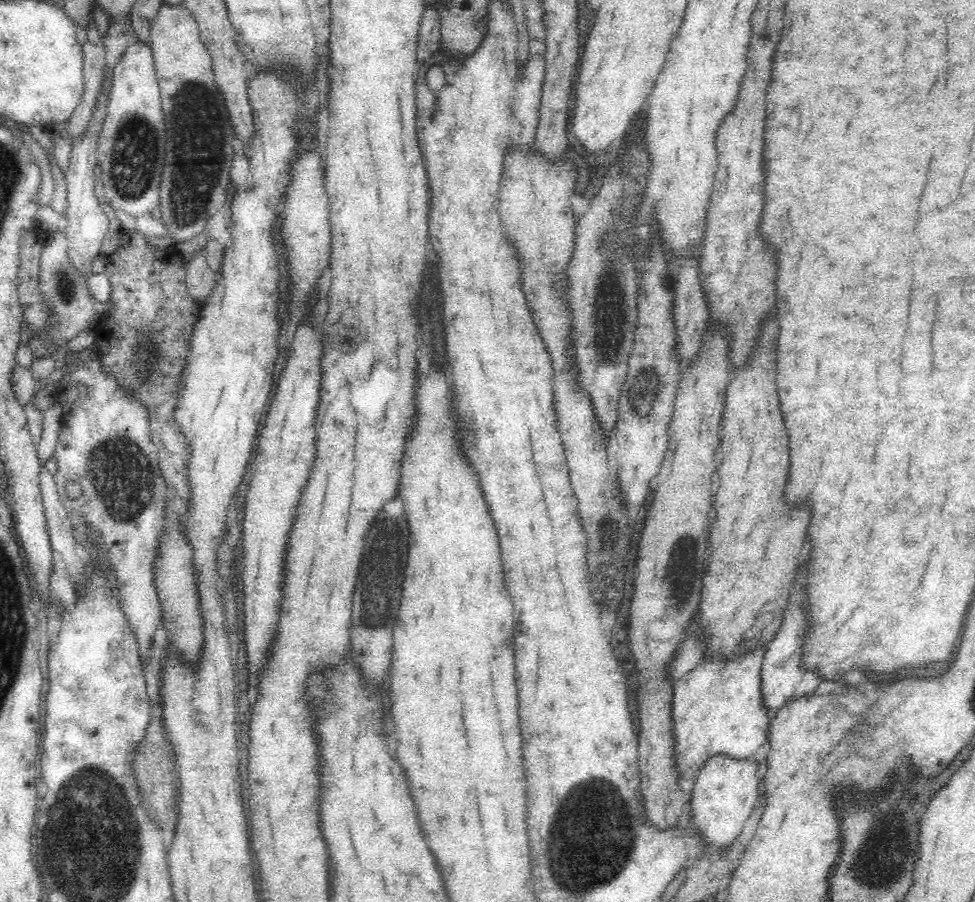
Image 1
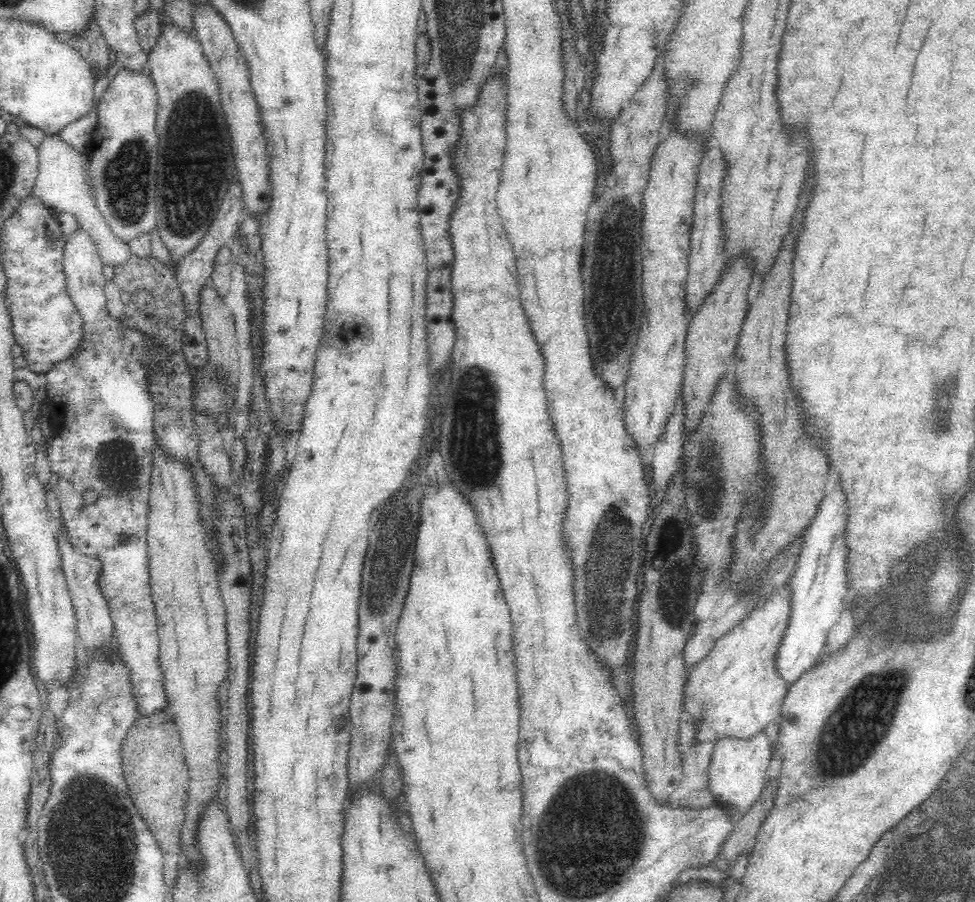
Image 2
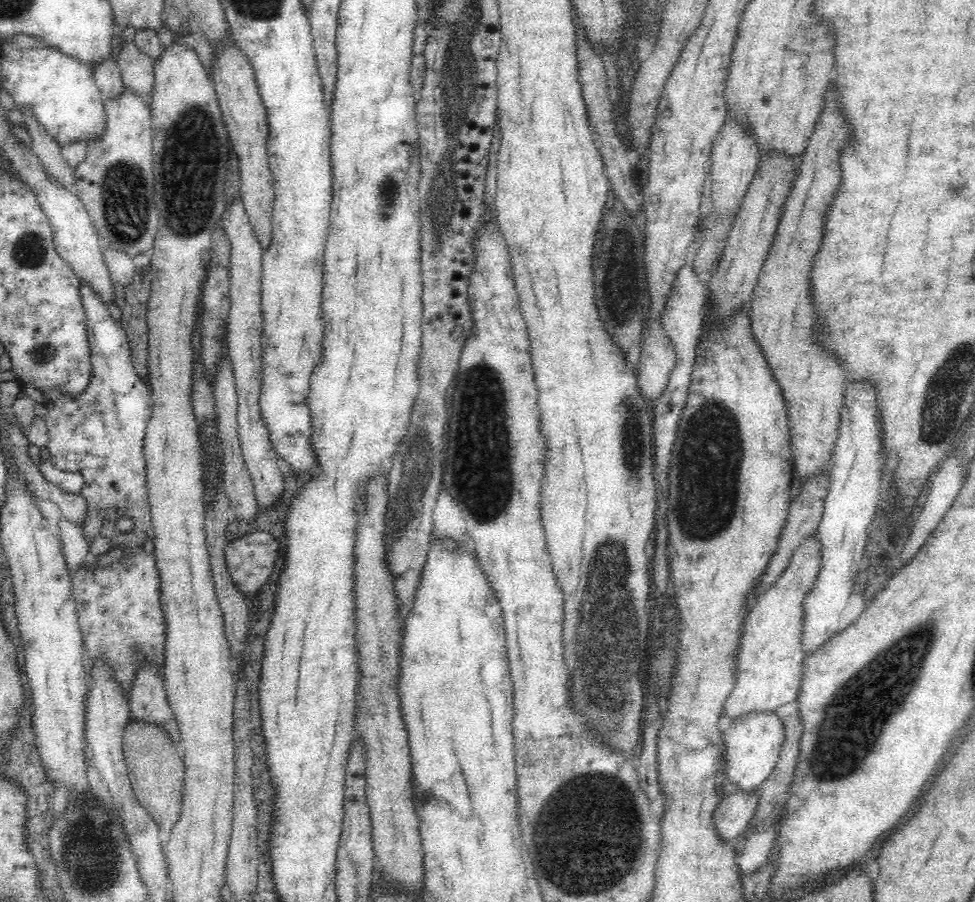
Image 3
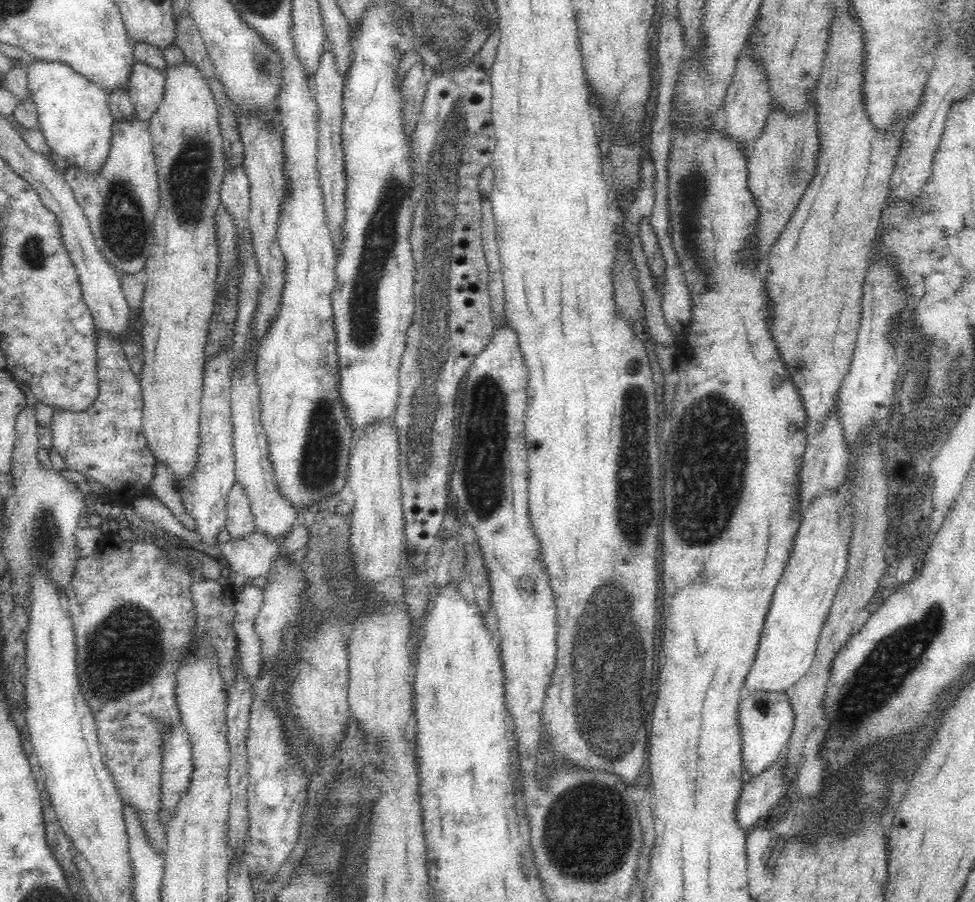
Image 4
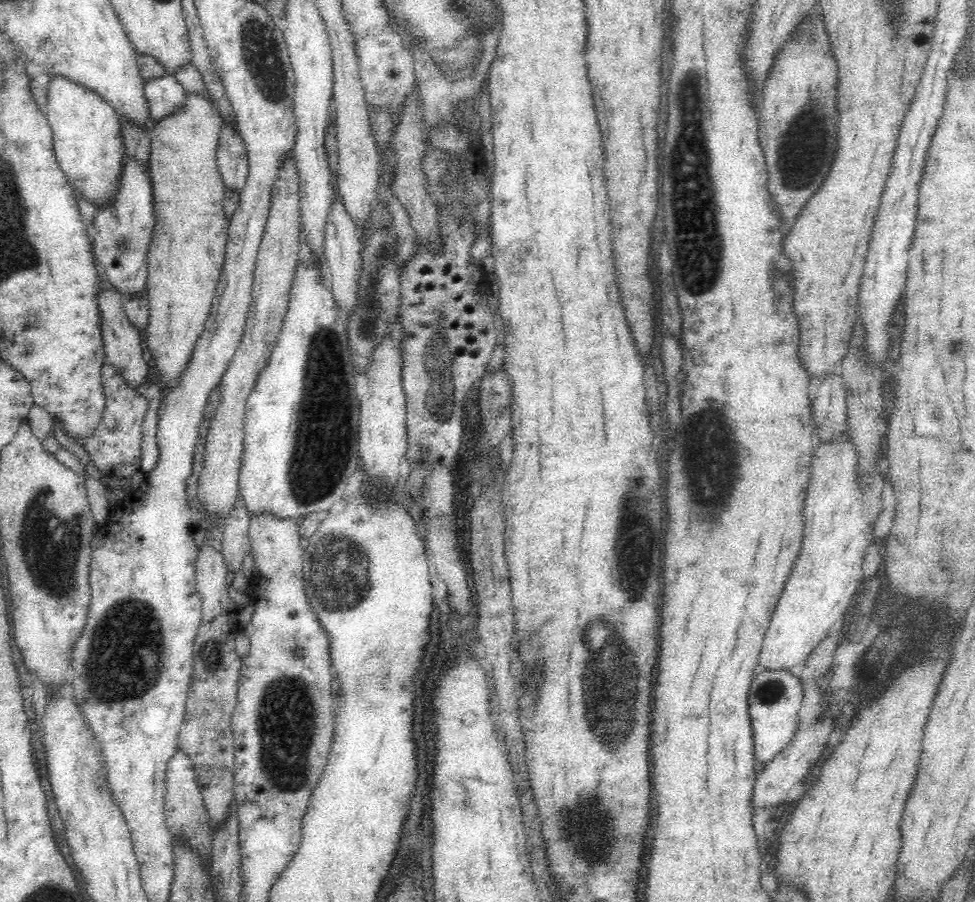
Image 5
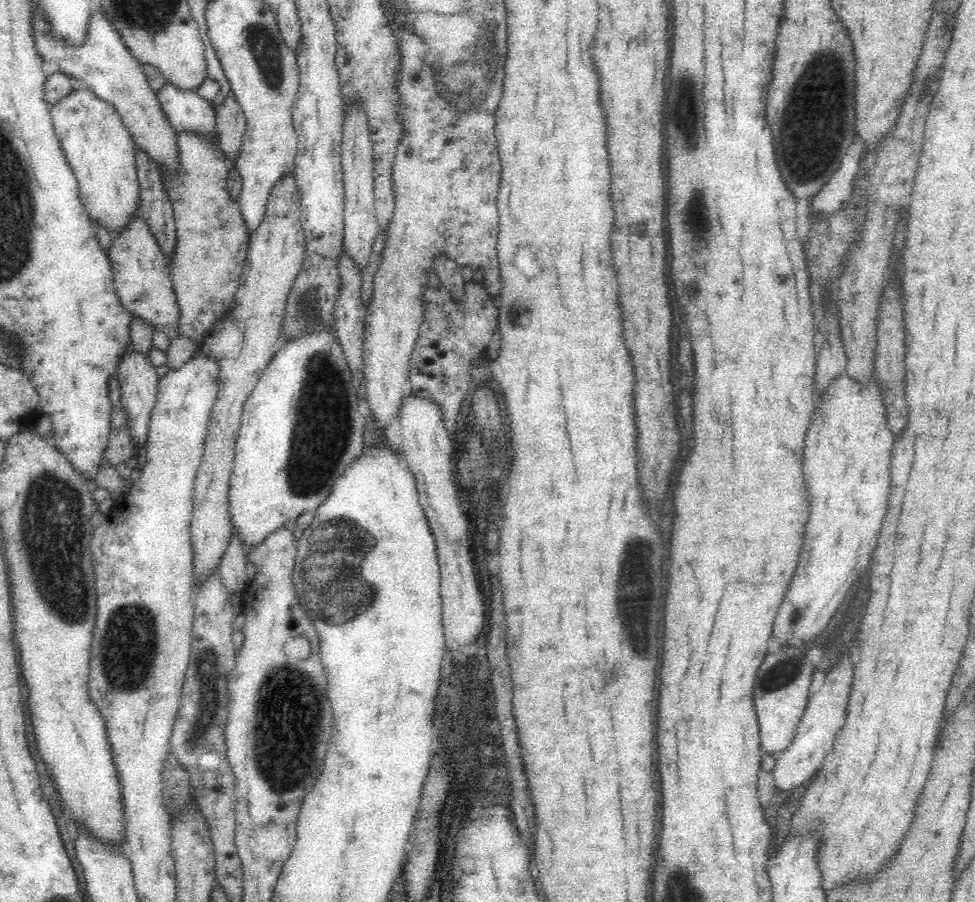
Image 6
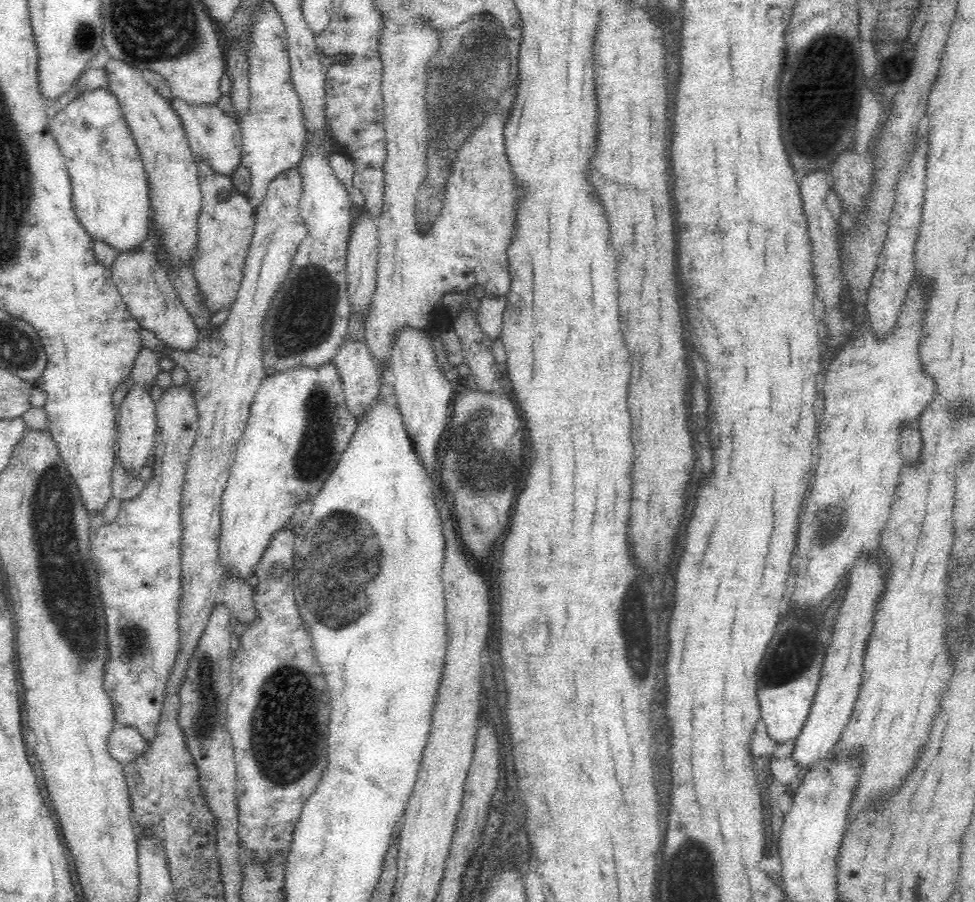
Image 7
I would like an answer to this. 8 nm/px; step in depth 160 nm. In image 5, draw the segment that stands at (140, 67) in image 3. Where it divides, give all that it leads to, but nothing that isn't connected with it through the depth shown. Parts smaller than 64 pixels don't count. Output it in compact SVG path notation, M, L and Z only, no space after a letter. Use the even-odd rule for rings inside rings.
M165 74L154 80L145 80L144 90L155 121L160 122L174 113L182 113L188 105L188 92L175 75Z

